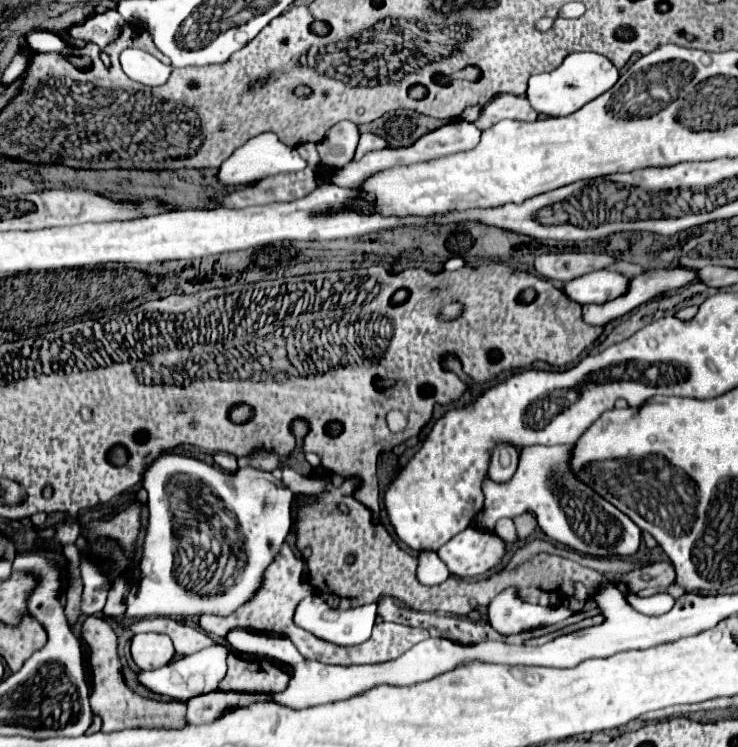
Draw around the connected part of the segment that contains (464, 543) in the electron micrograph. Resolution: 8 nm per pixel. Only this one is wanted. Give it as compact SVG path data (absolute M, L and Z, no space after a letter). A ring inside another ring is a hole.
M468 527L438 549L448 571L460 579L478 577L498 567L506 555L506 543L480 527Z

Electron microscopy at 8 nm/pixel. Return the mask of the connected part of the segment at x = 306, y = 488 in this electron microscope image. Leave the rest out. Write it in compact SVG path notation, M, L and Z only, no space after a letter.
M282 467L282 482L294 494L315 495L324 491L325 482L321 477L312 475L303 479L296 479L290 467Z

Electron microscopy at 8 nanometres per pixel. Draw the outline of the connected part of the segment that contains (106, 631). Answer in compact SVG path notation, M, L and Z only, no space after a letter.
M94 615L86 617L82 623L80 639L90 647L90 667L92 667L92 693L90 693L90 705L96 715L102 717L102 731L122 731L128 727L164 727L174 729L184 725L186 705L182 701L152 701L138 697L122 679L120 673L120 659L116 653L118 641L116 633L108 625L106 619Z

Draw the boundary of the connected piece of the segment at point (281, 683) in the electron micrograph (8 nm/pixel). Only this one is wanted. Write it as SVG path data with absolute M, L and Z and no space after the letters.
M238 655L228 657L228 673L220 683L220 691L252 691L278 693L286 687L286 669L268 659L246 661Z

